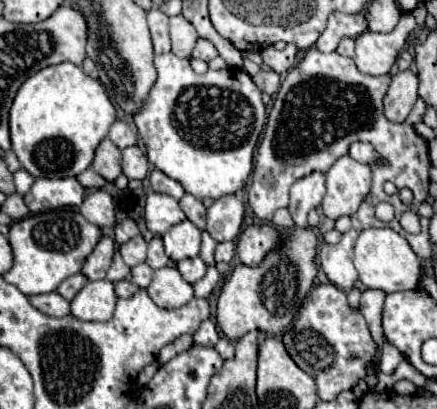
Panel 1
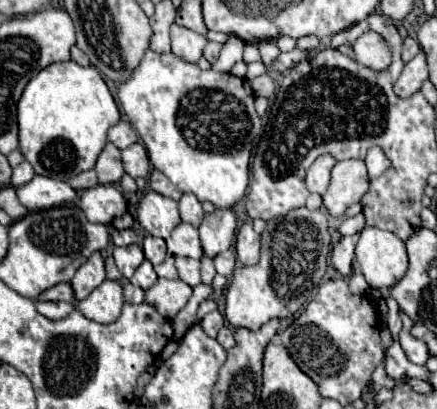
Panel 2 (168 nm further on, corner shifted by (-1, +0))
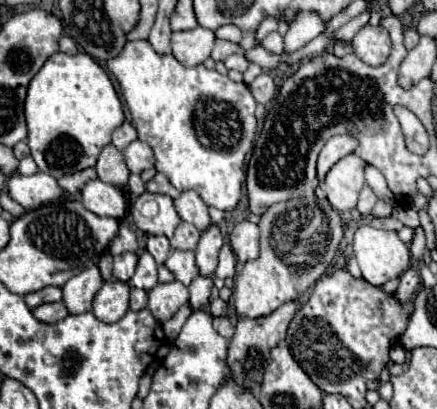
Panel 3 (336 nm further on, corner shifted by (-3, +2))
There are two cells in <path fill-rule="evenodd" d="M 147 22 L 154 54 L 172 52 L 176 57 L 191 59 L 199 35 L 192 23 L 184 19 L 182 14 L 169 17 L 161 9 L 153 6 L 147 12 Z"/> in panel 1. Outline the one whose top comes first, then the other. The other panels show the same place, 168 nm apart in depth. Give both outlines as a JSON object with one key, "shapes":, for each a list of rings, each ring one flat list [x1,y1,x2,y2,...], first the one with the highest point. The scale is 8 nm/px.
{"shapes":[[[153,6,147,12,147,22,151,31,154,54,161,55,171,52,169,15]],[[182,14,169,17,169,37,171,52,176,57,191,59,199,35,192,23,184,19]]]}

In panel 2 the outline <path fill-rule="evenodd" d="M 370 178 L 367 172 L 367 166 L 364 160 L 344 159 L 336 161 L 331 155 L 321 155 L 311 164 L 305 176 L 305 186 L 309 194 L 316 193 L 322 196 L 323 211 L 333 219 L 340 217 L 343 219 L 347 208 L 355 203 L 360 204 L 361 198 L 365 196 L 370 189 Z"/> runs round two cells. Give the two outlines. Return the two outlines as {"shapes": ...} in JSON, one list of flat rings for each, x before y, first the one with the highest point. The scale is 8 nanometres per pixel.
{"shapes":[[[321,155,311,164,305,176,305,186,309,194,316,193,323,196,329,188,330,171,335,165,335,158,331,155]],[[344,159,336,161,330,171,330,184,322,196,323,211,333,219,343,219,347,208,355,203,370,189,370,178,364,160]]]}

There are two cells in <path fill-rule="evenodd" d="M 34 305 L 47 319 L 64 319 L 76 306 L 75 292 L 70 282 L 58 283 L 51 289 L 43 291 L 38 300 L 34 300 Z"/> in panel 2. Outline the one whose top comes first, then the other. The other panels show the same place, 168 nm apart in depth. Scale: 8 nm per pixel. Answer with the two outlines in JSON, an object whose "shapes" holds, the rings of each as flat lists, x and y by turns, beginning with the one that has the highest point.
{"shapes":[[[70,282,58,283,58,285,54,285,54,287,51,287,51,289,43,291,43,293,39,295,38,300,57,302,64,301,76,306,75,292,73,291]],[[34,300,35,308,44,317,51,320,64,319,65,316,70,315,74,309,74,305,64,301,42,301]]]}

